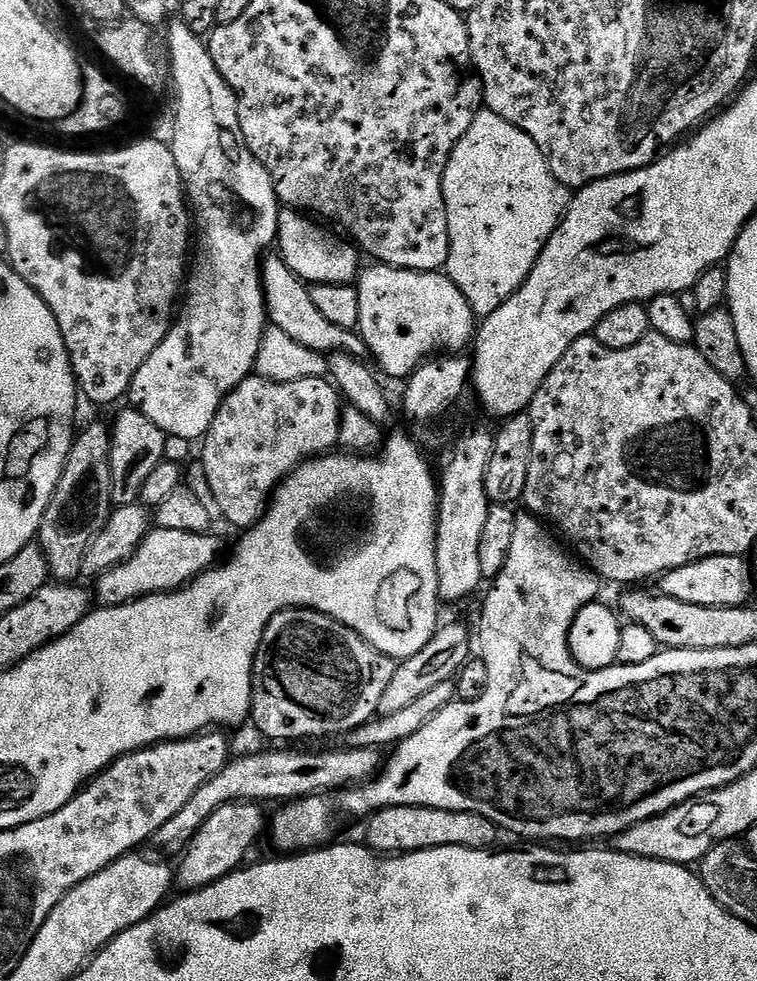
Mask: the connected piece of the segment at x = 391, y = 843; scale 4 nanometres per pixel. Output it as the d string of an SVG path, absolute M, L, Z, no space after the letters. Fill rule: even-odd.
M414 806L382 808L367 817L366 824L368 824L366 844L376 854L407 854L446 846L488 850L493 847L491 844L495 842L496 836L498 837L496 825L481 816Z

